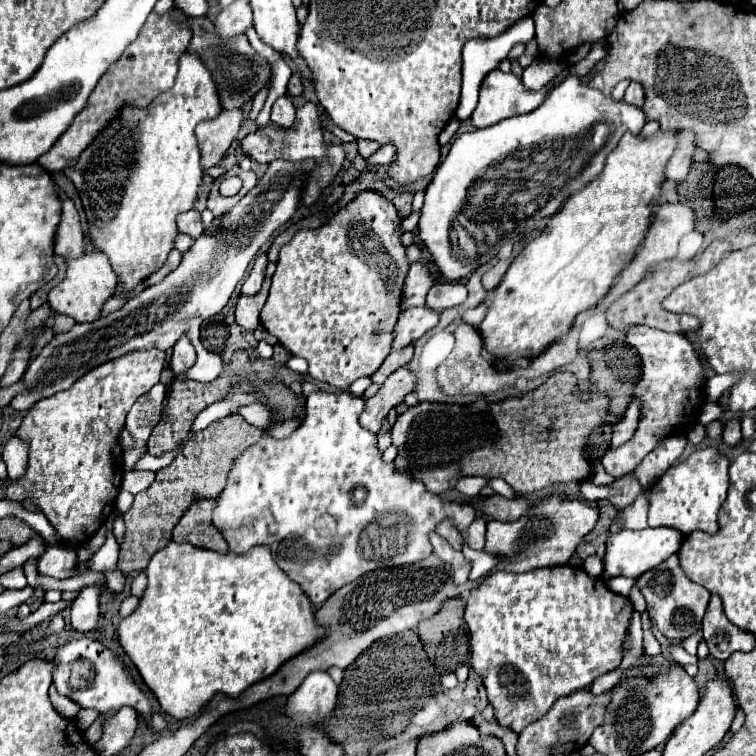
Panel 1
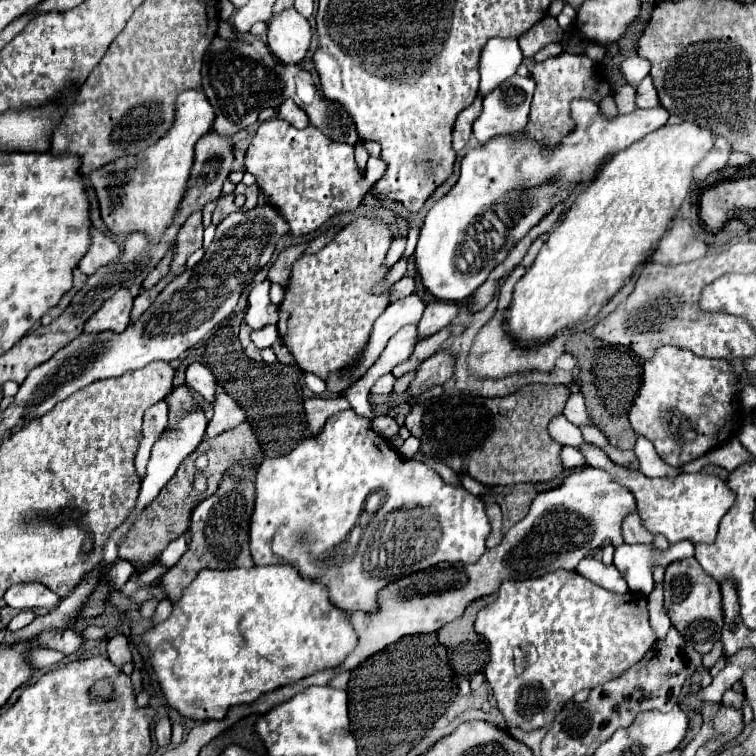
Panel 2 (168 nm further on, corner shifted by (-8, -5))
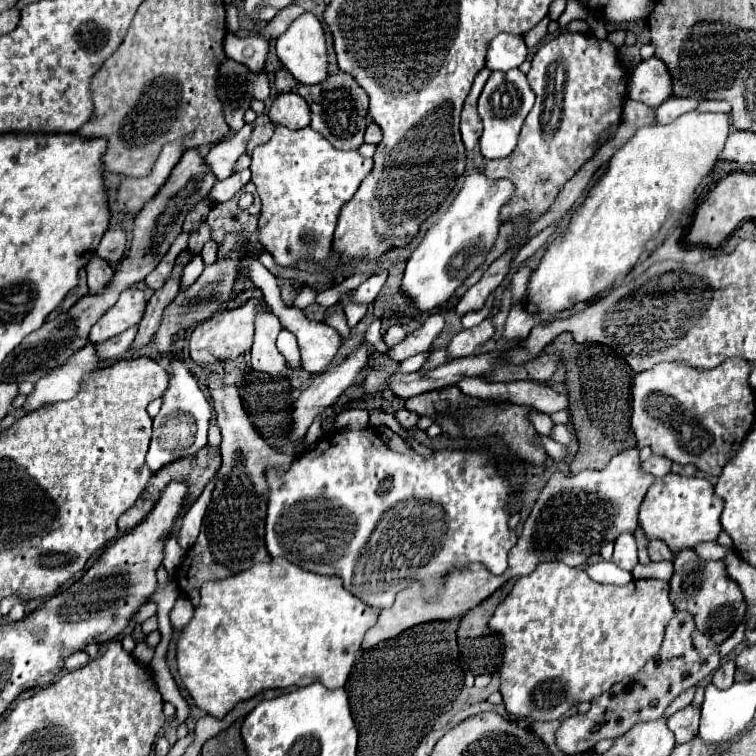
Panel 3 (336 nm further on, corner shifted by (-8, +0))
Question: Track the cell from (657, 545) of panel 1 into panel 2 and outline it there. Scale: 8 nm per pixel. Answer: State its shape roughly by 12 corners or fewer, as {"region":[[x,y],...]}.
{"region":[[693,542],[667,550],[621,544],[615,568],[629,590],[649,596],[653,570],[693,556]]}

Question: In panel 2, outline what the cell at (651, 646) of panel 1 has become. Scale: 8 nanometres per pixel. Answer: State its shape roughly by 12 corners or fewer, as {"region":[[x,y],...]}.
{"region":[[661,584],[647,596],[649,622],[657,640],[671,628],[663,610]]}

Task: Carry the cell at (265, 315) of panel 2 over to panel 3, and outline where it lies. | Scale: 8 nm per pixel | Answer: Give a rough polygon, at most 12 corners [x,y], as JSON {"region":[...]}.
{"region":[[257,315],[251,367],[279,377],[287,369],[275,347],[281,323]]}

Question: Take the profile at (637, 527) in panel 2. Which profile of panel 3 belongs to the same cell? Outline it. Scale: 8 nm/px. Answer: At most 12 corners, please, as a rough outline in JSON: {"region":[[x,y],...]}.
{"region":[[649,541],[651,561],[671,561],[673,553],[665,543]]}

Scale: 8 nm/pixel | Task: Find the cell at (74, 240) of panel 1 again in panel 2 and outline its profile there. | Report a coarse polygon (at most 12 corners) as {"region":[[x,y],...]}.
{"region":[[97,228],[79,270],[89,276],[119,256],[119,246]]}

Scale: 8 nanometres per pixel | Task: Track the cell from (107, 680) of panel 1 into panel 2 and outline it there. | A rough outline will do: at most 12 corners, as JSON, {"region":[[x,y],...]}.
{"region":[[159,716],[155,724],[155,738],[159,748],[171,740],[171,722]]}

